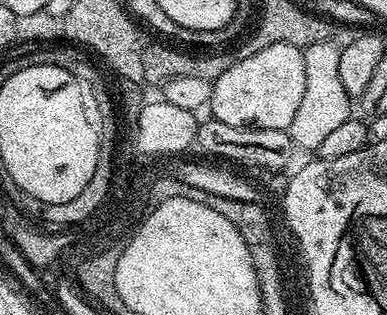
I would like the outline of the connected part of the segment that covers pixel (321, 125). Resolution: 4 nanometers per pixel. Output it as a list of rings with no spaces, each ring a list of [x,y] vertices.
[[[332,40],[309,45],[303,51],[303,71],[307,75],[307,83],[303,87],[303,99],[299,102],[299,111],[295,111],[295,119],[291,119],[288,135],[298,150],[316,151],[323,138],[339,123],[351,116],[351,98],[343,91],[343,83],[339,83],[340,48]]]

